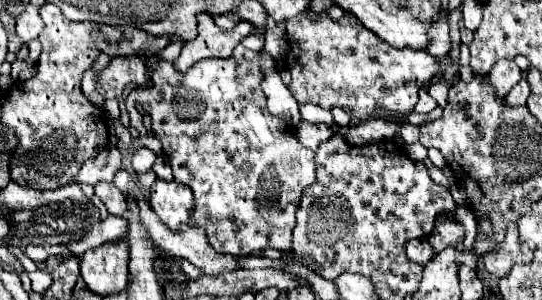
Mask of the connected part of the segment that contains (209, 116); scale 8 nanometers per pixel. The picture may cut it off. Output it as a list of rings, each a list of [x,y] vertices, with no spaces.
[[[238,44],[230,58],[200,60],[186,74],[158,54],[146,52],[142,56],[152,72],[150,80],[154,84],[150,90],[133,90],[127,98],[126,108],[130,114],[136,102],[146,108],[152,120],[152,130],[162,142],[162,154],[174,170],[174,180],[190,186],[194,192],[194,210],[190,218],[196,226],[206,230],[210,246],[234,256],[248,256],[266,248],[278,248],[282,252],[290,250],[296,208],[302,190],[316,182],[316,162],[314,152],[298,142],[292,126],[268,114],[264,92],[260,88],[264,78],[260,72],[260,54]]]

